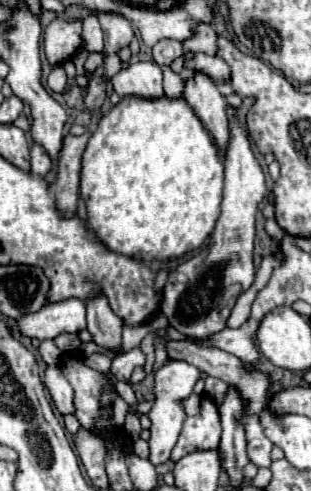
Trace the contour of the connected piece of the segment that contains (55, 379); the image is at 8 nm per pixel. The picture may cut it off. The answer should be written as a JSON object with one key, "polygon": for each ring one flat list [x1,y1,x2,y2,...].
{"polygon":[[47,367,45,371,45,379,43,379,55,407,59,409,61,415,73,415,75,413,75,405,73,405,73,389,69,385,69,381,63,377,59,367]]}

